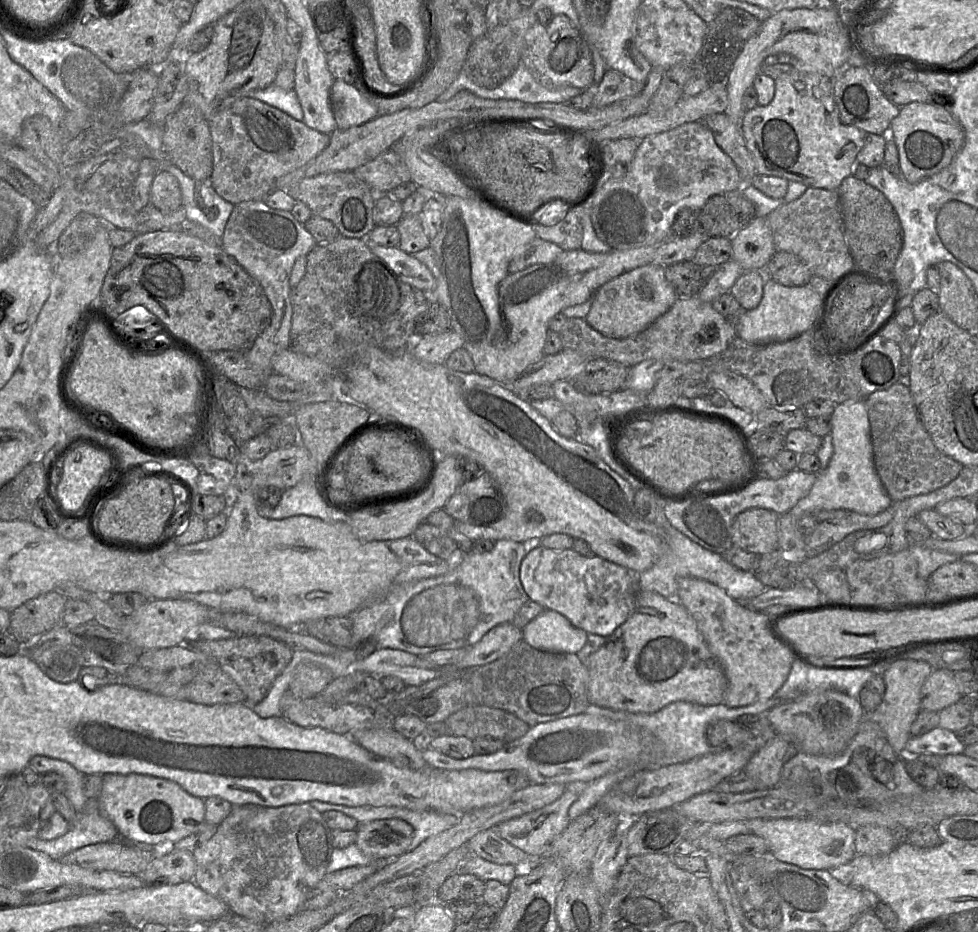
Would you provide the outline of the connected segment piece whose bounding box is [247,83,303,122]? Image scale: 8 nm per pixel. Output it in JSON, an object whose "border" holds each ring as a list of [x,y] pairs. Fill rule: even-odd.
{"border":[[[274,83],[267,88],[252,90],[247,96],[273,106],[297,121],[303,122],[303,111],[294,89],[284,90]]]}

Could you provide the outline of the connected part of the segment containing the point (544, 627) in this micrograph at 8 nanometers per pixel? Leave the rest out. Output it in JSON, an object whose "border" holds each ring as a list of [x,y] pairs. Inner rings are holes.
{"border":[[[544,610],[529,622],[524,629],[522,641],[531,647],[552,653],[577,654],[586,644],[588,633],[575,627],[564,615],[554,610]]]}

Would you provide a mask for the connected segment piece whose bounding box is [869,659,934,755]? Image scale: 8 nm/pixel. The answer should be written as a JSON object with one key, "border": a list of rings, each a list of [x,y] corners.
{"border":[[[899,659],[890,663],[883,674],[885,681],[883,700],[876,710],[869,713],[869,719],[878,724],[890,746],[899,755],[903,755],[905,745],[910,738],[911,726],[921,711],[921,688],[933,670],[932,666],[925,661]]]}

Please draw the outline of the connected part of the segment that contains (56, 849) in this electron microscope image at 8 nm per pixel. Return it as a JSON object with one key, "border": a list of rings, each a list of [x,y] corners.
{"border":[[[88,798],[81,812],[76,812],[75,819],[63,836],[52,840],[32,838],[26,846],[60,860],[74,850],[91,844],[117,840],[118,836],[115,825],[101,814],[98,800]]]}

